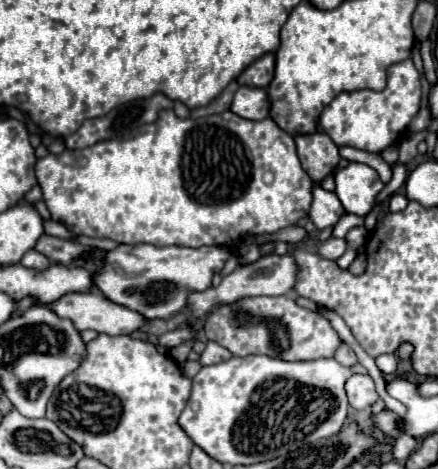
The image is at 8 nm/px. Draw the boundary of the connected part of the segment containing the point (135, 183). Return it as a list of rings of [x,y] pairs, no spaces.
[[[160,110],[158,120],[142,126],[140,132],[128,140],[120,142],[100,142],[100,146],[88,146],[88,150],[64,150],[62,154],[48,154],[46,158],[40,158],[36,164],[36,176],[38,184],[44,194],[44,202],[52,214],[54,222],[64,224],[74,234],[90,236],[90,238],[112,238],[120,244],[152,244],[152,246],[188,246],[188,248],[200,248],[200,246],[228,246],[230,250],[236,250],[242,244],[242,236],[246,234],[266,234],[266,232],[278,232],[280,228],[296,224],[302,216],[308,214],[308,208],[312,204],[312,180],[302,170],[298,156],[296,156],[296,144],[294,138],[280,130],[278,124],[268,116],[264,120],[246,120],[230,110],[222,114],[212,114],[206,118],[190,120],[190,118],[178,118],[174,110]]]

